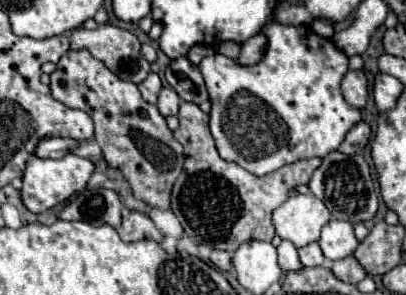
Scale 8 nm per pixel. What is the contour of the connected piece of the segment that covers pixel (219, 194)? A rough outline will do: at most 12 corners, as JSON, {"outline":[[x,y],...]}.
{"outline":[[181,103],[171,211],[199,245],[271,241],[273,209],[321,159],[257,177]]}

